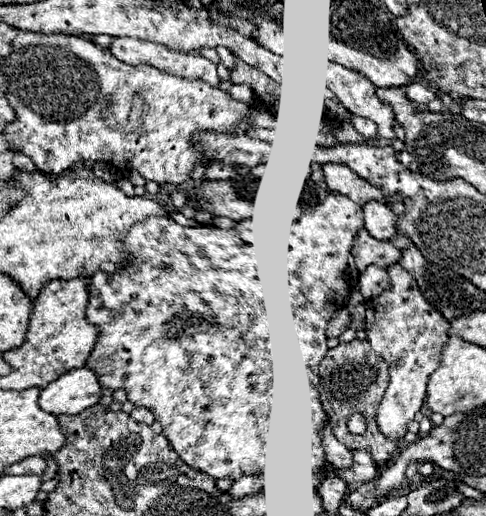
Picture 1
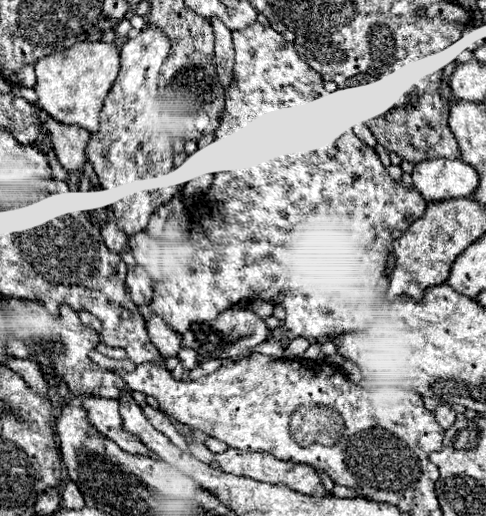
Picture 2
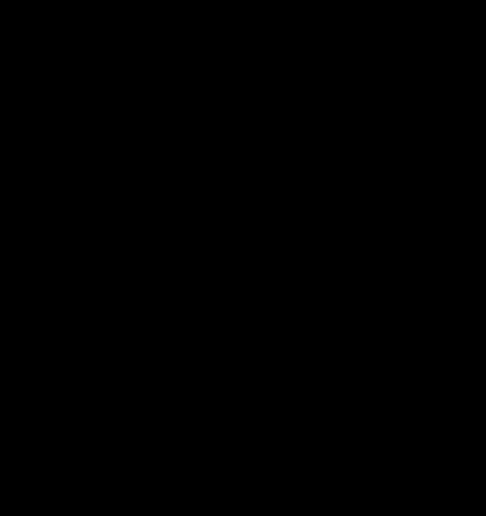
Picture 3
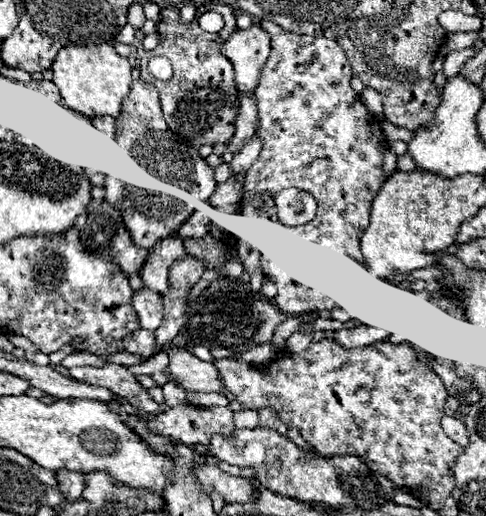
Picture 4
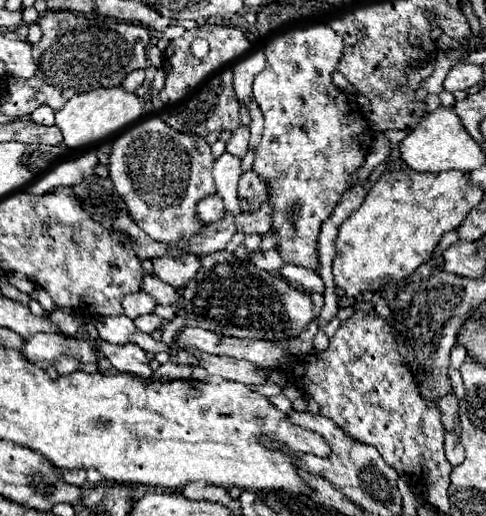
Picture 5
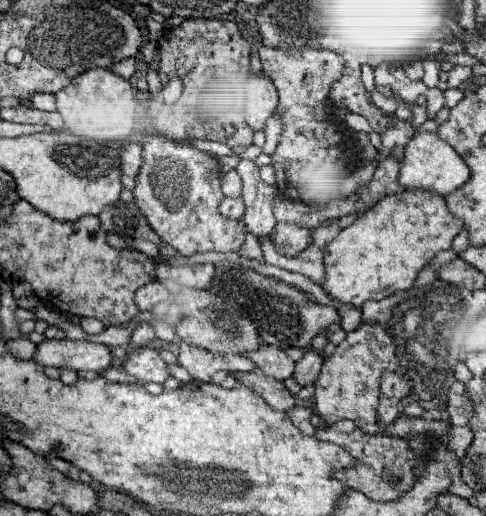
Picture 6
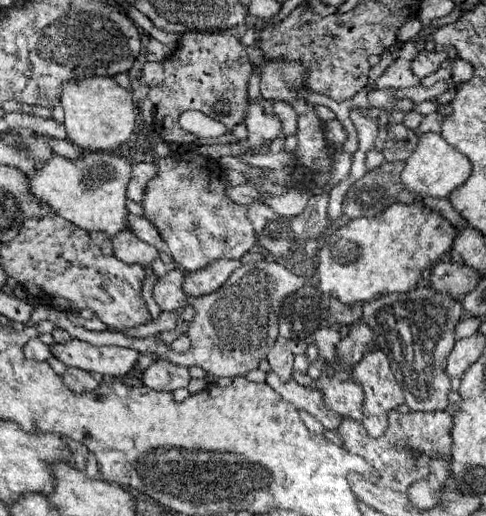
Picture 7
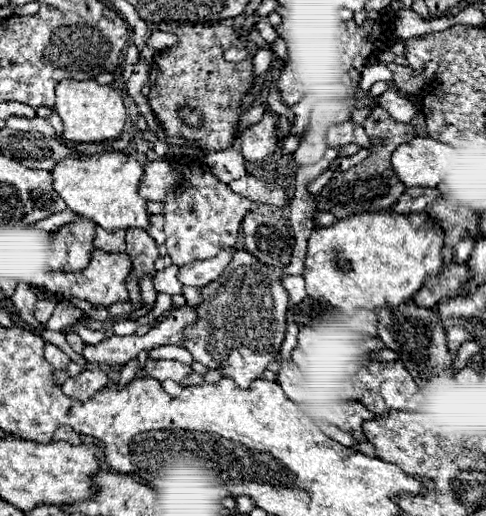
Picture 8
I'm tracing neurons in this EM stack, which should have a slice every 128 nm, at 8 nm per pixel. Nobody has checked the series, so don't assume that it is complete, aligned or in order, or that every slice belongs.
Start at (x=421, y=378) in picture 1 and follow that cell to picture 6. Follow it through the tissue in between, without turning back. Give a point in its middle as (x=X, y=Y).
(x=179, y=190)

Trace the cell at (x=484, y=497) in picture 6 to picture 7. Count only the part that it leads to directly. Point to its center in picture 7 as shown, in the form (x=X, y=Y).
(x=405, y=455)

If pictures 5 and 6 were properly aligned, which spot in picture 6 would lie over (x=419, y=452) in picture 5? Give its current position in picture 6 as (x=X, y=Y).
(x=426, y=435)

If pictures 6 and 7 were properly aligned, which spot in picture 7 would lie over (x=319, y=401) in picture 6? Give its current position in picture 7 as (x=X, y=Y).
(x=315, y=393)

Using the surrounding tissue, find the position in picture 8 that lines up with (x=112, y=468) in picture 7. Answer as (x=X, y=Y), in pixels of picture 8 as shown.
(x=108, y=460)

